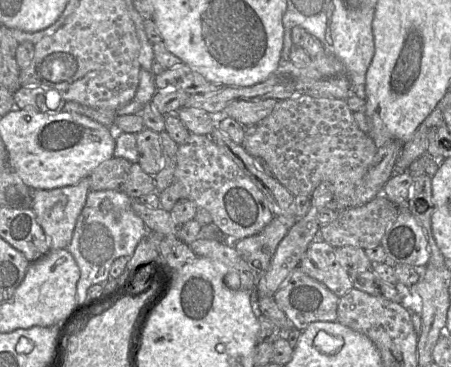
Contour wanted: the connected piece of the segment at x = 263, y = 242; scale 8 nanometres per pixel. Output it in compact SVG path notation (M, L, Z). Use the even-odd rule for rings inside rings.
M276 217L257 235L253 235L234 243L237 253L249 266L253 261L260 263L261 275L269 268L271 260L281 240L288 233L289 226Z

